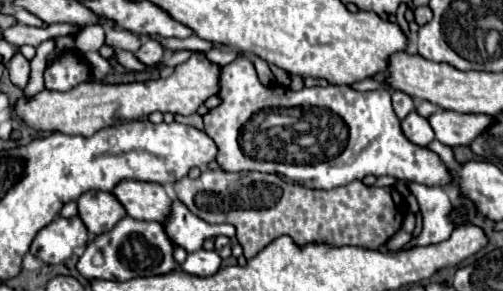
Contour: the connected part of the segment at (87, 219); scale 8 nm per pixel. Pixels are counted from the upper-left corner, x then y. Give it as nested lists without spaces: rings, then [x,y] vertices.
[[[90,191],[78,199],[78,209],[84,225],[90,233],[100,235],[108,233],[122,217],[126,217],[126,209],[108,191]]]

